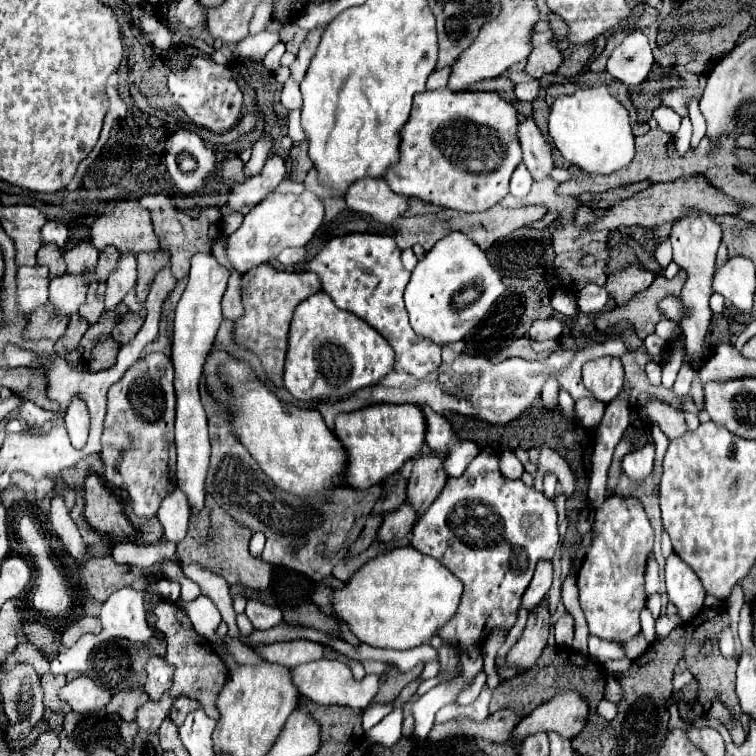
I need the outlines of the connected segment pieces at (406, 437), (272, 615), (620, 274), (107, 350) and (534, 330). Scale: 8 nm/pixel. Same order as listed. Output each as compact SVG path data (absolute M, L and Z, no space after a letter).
M375 404L351 414L339 414L335 418L333 432L341 444L345 444L349 454L349 472L345 476L345 484L365 490L395 474L405 462L421 452L427 436L427 420L417 404Z
M255 600L247 602L245 614L257 630L269 630L269 628L283 622L283 614L277 606L267 606L267 604L261 604L261 602L255 602Z
M629 266L629 268L609 274L605 290L607 290L609 298L615 302L615 306L623 308L623 306L627 306L631 296L647 290L651 286L653 278L655 278L653 272L641 270L637 266Z
M111 338L97 344L91 352L91 358L89 358L89 370L99 372L99 370L111 368L115 364L117 352L119 352L119 344L115 344L115 340L111 340Z
M547 318L547 320L535 320L535 324L531 324L529 328L529 338L537 340L537 342L545 342L545 340L559 340L563 332L563 324L557 318Z

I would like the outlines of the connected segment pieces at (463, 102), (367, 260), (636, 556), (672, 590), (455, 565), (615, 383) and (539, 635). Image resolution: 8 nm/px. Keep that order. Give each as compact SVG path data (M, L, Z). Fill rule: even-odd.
M439 88L439 90L433 90L433 92L421 92L413 98L413 110L411 110L411 118L409 122L403 126L403 132L401 132L401 160L399 164L395 164L391 168L391 172L387 172L385 180L391 184L391 190L395 190L397 194L403 194L403 196L415 196L415 198L421 198L433 206L443 206L443 208L453 208L453 210L467 210L467 212L479 212L479 210L487 210L491 206L495 206L501 198L505 198L509 194L509 180L511 180L511 174L513 170L521 164L523 160L523 152L521 152L521 144L519 144L519 138L517 138L517 126L519 126L519 118L517 118L517 110L511 102L503 100L497 92L471 92L471 90L465 90L465 92L451 92L449 88Z
M345 234L333 238L311 262L305 262L297 272L313 272L319 276L321 288L331 300L347 312L363 318L373 326L395 350L395 370L407 372L415 378L423 378L441 364L441 348L431 340L417 336L409 324L409 316L403 304L403 290L411 272L401 264L401 250L389 236L379 234Z
M615 494L595 510L591 544L577 572L579 600L591 636L627 642L639 634L639 614L647 600L645 568L653 540L655 534L639 498Z
M671 554L665 564L665 588L669 602L675 604L683 622L695 618L703 608L705 592L697 574L677 556Z
M483 446L479 450L479 454L473 458L473 462L467 466L467 470L463 472L463 476L459 478L449 478L443 492L439 494L439 498L435 500L435 504L431 504L431 508L427 510L427 516L423 516L423 520L417 520L415 526L413 526L413 532L411 532L411 546L417 548L419 552L423 554L429 554L433 556L435 560L439 560L441 564L445 564L463 584L465 584L465 592L463 592L463 598L461 598L461 604L459 604L459 610L457 614L439 630L439 636L449 642L449 644L455 644L455 646L467 646L467 644L483 644L483 640L487 638L487 634L493 630L493 628L511 628L515 624L515 616L517 616L517 610L519 610L519 604L521 604L521 596L525 592L525 588L529 586L529 580L533 578L533 572L535 572L535 566L539 560L551 560L555 550L557 550L557 542L559 542L559 530L557 530L557 510L553 506L551 500L547 500L541 492L525 486L521 480L507 480L501 476L499 472L499 458L497 454L493 452L491 446Z
M599 358L583 366L583 384L599 400L609 404L623 388L623 364L619 358Z
M543 600L531 612L527 620L527 628L523 636L517 640L517 644L509 650L505 664L517 668L517 676L523 676L527 670L531 670L537 664L547 644L547 636L549 636L549 608L547 608L547 600Z

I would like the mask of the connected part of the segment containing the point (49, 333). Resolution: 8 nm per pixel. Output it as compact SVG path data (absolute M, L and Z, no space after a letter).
M45 304L39 308L39 312L33 312L29 316L29 324L23 332L25 340L39 342L39 340L59 340L65 334L69 318L55 318L51 314L51 306Z

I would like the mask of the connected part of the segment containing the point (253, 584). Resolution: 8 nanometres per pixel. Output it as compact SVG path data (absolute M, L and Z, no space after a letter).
M209 494L205 500L203 512L191 520L189 532L185 540L177 544L177 558L181 566L189 564L199 564L213 574L221 576L227 580L229 586L233 584L243 584L251 590L267 590L271 584L271 564L263 562L261 558L251 556L249 552L249 540L251 540L251 530L241 526L229 512L225 512Z

